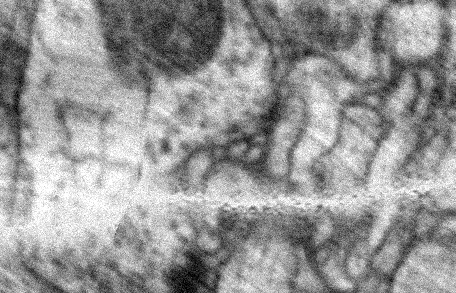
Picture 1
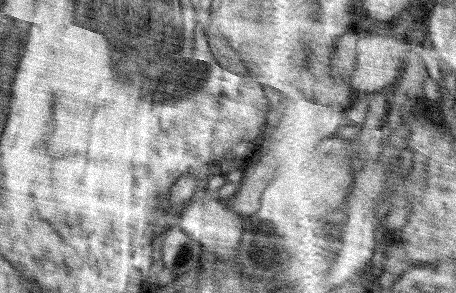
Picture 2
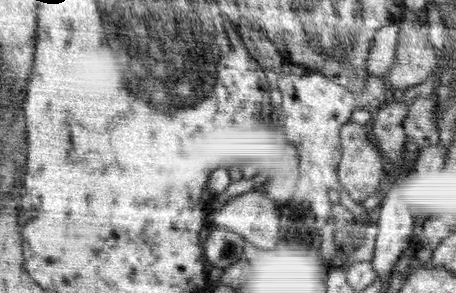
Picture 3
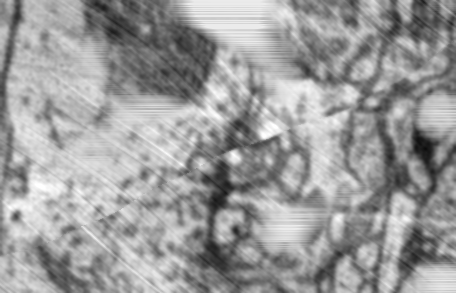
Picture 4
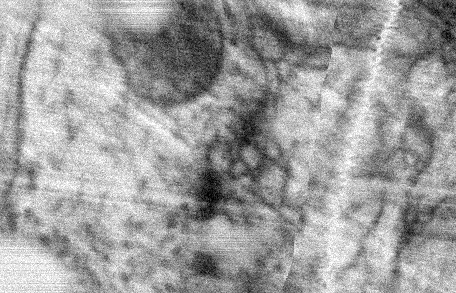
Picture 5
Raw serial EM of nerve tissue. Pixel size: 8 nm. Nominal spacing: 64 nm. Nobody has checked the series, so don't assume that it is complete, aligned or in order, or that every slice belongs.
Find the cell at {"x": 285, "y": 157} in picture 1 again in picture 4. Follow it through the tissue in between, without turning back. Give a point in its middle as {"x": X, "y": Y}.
{"x": 293, "y": 170}

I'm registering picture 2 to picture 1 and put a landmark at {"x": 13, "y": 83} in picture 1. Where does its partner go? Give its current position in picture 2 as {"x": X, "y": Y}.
{"x": 11, "y": 69}

